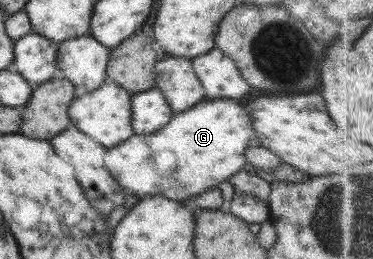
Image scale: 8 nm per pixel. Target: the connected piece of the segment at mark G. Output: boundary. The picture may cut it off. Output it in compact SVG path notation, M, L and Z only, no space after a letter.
M204 98L185 112L174 114L160 130L144 136L129 136L120 144L105 149L103 160L110 178L119 184L128 196L142 198L146 194L162 194L168 200L180 202L216 187L242 170L245 162L243 150L247 140L254 138L245 100L238 102L226 98Z

